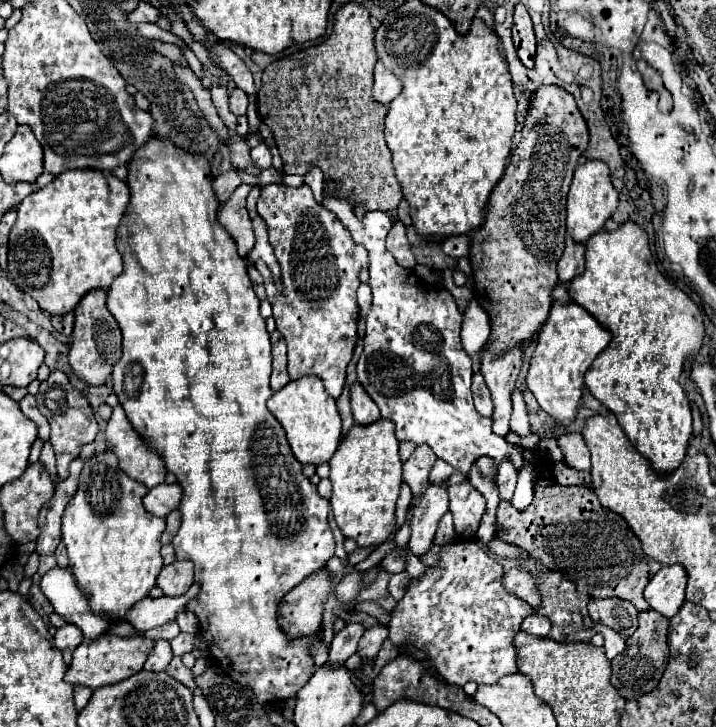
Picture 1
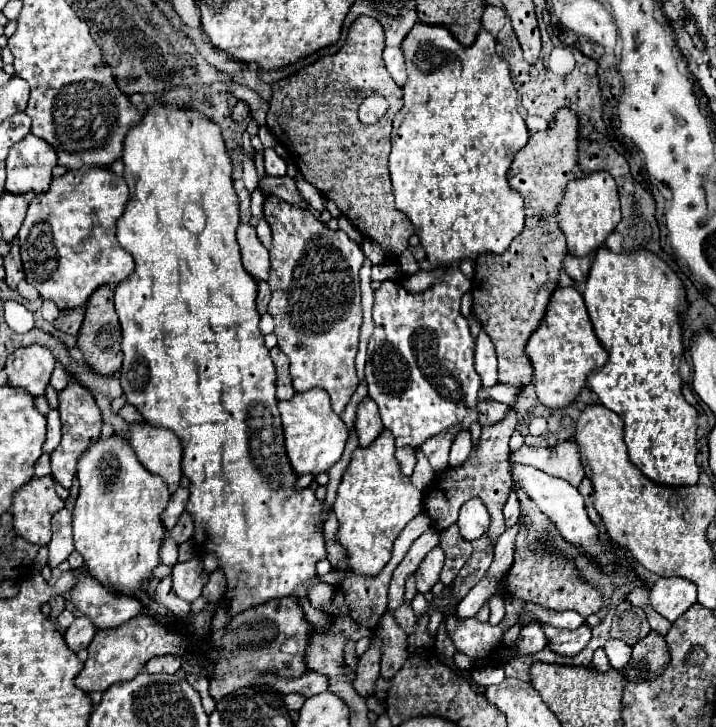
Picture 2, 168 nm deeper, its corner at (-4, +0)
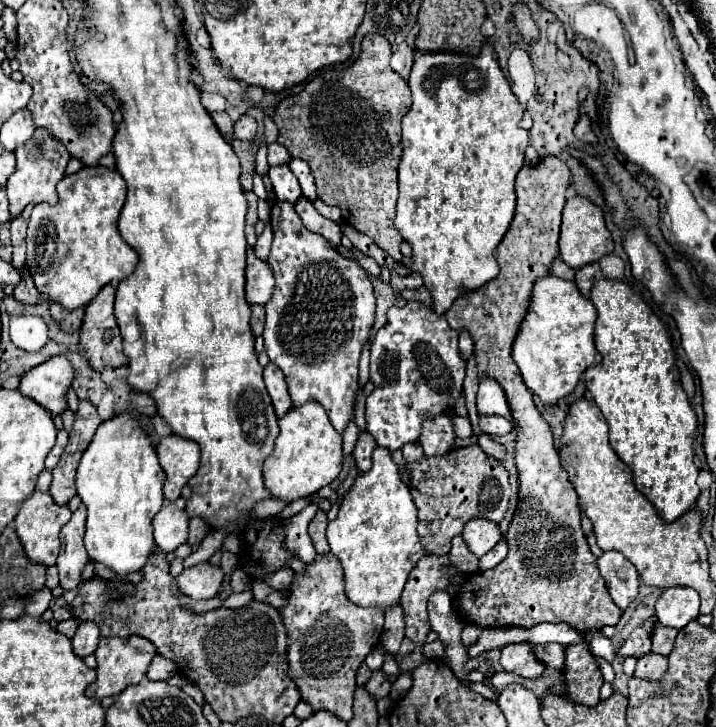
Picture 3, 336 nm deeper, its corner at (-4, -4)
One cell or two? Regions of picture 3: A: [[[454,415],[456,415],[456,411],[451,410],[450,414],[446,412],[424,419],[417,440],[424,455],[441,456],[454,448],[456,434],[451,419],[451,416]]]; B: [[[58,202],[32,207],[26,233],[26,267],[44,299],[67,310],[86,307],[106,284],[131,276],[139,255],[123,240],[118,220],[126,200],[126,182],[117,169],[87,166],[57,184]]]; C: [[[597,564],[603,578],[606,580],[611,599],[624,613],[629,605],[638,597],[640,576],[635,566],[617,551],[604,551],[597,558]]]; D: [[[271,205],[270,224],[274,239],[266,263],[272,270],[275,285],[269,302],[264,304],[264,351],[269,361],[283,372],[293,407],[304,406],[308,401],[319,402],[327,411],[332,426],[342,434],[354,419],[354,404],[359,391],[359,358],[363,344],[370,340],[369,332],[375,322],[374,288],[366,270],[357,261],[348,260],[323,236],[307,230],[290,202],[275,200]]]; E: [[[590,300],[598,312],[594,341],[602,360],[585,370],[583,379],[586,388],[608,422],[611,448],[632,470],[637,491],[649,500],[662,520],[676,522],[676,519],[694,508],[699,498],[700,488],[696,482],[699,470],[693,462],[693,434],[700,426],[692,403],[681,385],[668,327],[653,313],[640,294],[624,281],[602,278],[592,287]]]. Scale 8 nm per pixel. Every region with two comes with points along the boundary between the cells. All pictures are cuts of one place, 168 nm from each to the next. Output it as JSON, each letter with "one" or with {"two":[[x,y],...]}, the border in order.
{"A":"one","B":"one","C":"one","D":"one","E":"one"}

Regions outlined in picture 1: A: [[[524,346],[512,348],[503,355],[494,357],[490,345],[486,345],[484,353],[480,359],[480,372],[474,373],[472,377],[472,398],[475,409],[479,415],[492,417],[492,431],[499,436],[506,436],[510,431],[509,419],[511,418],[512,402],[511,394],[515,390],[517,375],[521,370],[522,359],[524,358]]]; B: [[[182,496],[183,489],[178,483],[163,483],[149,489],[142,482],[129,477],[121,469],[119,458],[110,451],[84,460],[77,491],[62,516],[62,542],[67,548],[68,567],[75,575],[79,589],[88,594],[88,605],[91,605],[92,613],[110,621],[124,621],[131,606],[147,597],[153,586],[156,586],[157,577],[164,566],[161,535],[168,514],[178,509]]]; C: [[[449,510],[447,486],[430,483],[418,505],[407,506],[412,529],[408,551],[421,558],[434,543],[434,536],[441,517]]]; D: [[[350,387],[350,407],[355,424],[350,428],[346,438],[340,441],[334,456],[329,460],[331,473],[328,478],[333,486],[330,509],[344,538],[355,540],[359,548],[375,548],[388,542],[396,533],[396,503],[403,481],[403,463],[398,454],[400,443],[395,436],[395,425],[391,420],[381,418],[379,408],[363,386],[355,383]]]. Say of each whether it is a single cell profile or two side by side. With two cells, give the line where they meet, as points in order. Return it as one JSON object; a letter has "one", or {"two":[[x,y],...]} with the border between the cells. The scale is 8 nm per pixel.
{"A":{"two":[[480,372],[493,403],[492,416]]},"B":{"two":[[150,489],[142,497],[142,503],[149,511],[165,519]]},"C":"one","D":{"two":[[381,418],[370,424],[355,424]]}}

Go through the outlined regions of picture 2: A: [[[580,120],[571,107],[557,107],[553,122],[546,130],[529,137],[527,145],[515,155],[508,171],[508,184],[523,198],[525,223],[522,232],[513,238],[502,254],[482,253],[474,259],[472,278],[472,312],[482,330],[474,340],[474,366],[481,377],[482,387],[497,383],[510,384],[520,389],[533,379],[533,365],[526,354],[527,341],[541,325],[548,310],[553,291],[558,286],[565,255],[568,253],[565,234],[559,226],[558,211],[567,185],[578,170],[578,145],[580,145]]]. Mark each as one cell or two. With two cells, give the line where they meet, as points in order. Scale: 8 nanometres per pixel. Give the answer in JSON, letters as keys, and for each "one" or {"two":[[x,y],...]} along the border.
{"A":{"two":[[482,328],[494,346],[498,382]]}}

